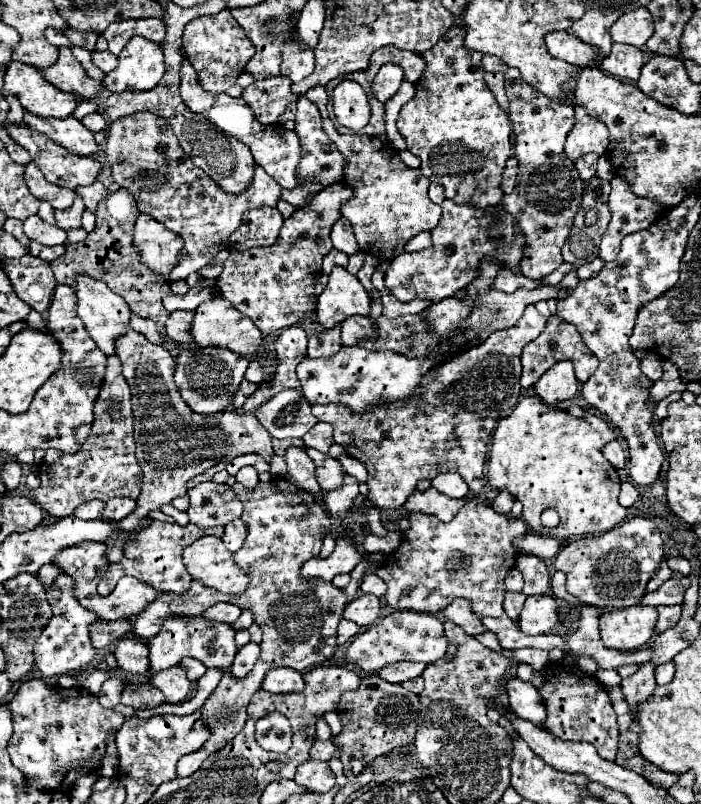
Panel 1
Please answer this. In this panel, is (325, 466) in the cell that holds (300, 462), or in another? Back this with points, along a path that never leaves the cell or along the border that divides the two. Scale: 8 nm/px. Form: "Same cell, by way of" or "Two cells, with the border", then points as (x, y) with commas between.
Two cells, with the border (305, 448), (308, 456), (310, 456), (315, 464), (316, 476), (325, 493)

